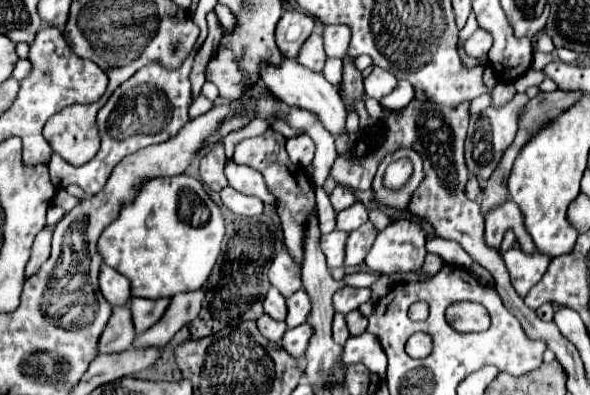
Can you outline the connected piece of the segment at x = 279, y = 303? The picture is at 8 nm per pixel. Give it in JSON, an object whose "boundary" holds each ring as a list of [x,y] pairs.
{"boundary":[[[272,286],[264,298],[264,312],[276,320],[284,320],[288,306],[286,306],[286,298]]]}

